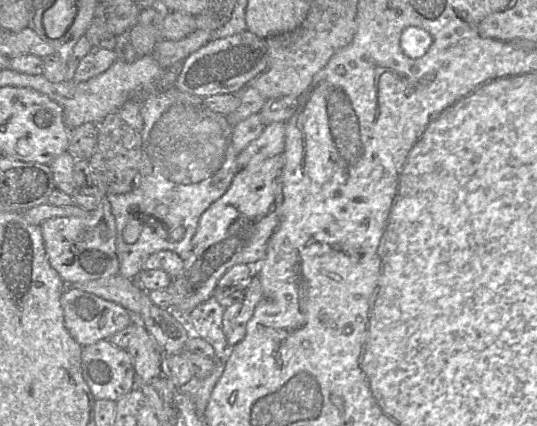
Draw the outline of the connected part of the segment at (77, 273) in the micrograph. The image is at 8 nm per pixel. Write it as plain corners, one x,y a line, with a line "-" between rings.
101,191
99,193
100,203
88,216
53,217
45,220
40,225
49,263
66,284
106,278
119,273
120,263
116,249
116,222
106,193

